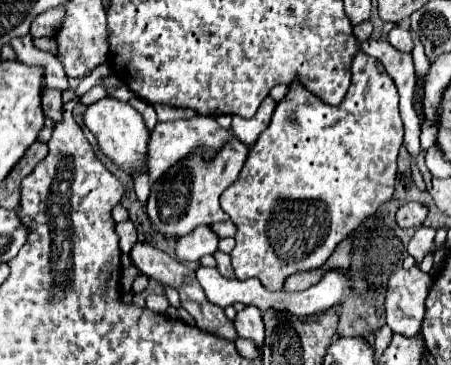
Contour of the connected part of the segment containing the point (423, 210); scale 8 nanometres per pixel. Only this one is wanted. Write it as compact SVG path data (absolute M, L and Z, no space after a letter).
M406 202L396 212L396 222L400 228L418 228L428 216L428 206L422 202Z

